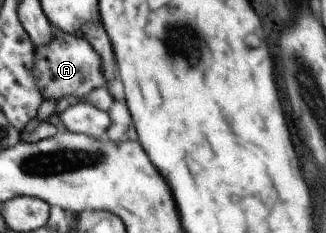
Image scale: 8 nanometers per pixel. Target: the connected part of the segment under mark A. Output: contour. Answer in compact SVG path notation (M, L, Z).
M53 29L52 37L46 45L34 47L34 64L31 74L38 90L45 100L58 101L63 97L83 98L94 88L105 86L106 80L101 74L101 58L96 50L79 35L67 34Z

